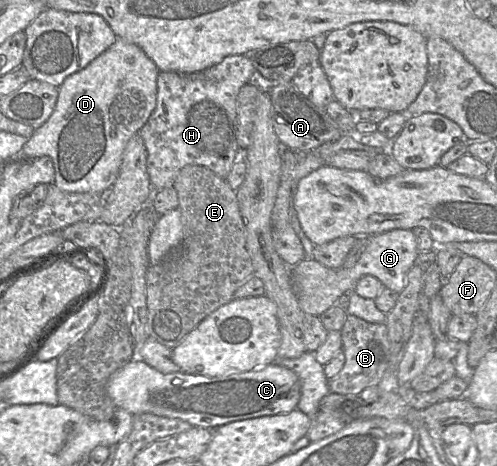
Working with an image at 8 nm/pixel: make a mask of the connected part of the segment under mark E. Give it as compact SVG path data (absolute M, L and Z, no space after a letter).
M186 165L173 186L178 194L184 237L158 264L150 265L146 274L148 334L169 349L176 348L202 320L234 299L235 291L254 275L237 194L226 180L207 167Z

